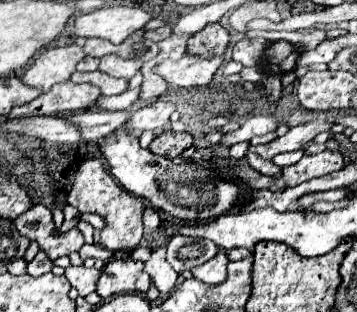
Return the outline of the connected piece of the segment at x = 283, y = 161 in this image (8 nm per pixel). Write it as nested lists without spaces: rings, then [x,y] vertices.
[[[300,149],[300,151],[290,151],[290,153],[282,153],[282,155],[276,155],[272,161],[274,161],[278,167],[288,167],[288,165],[296,163],[302,155],[304,155],[304,149]]]

